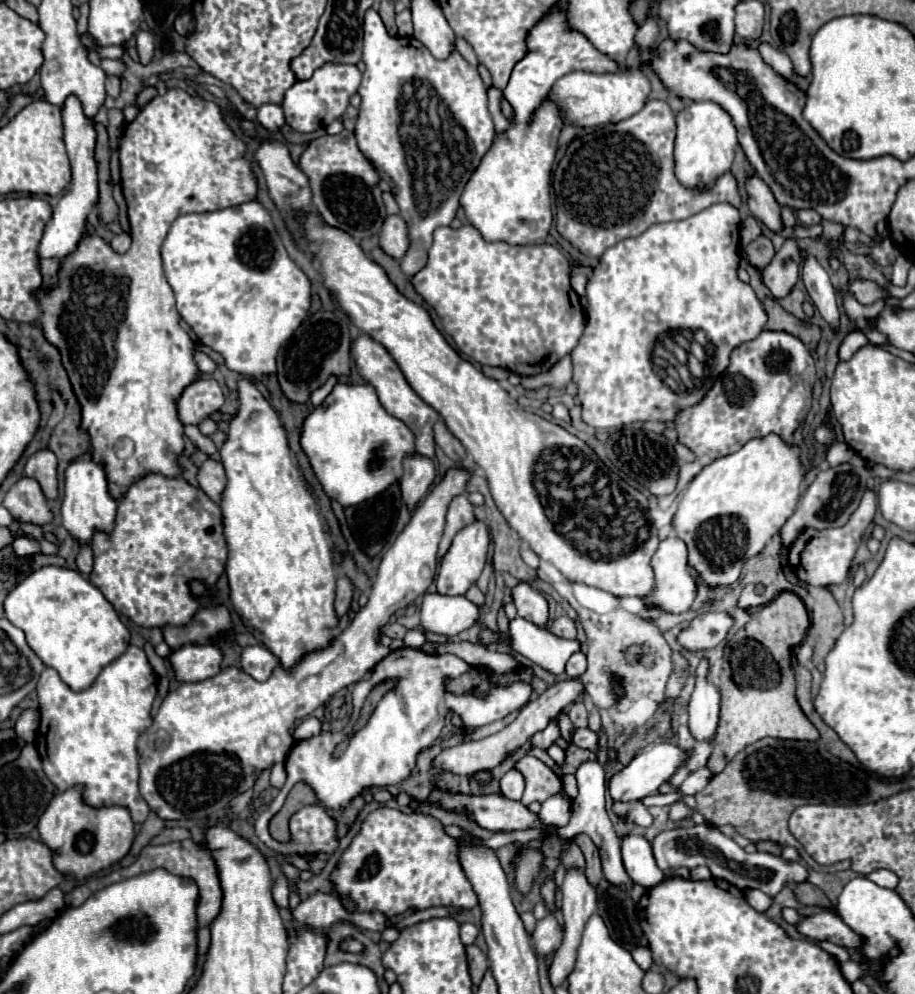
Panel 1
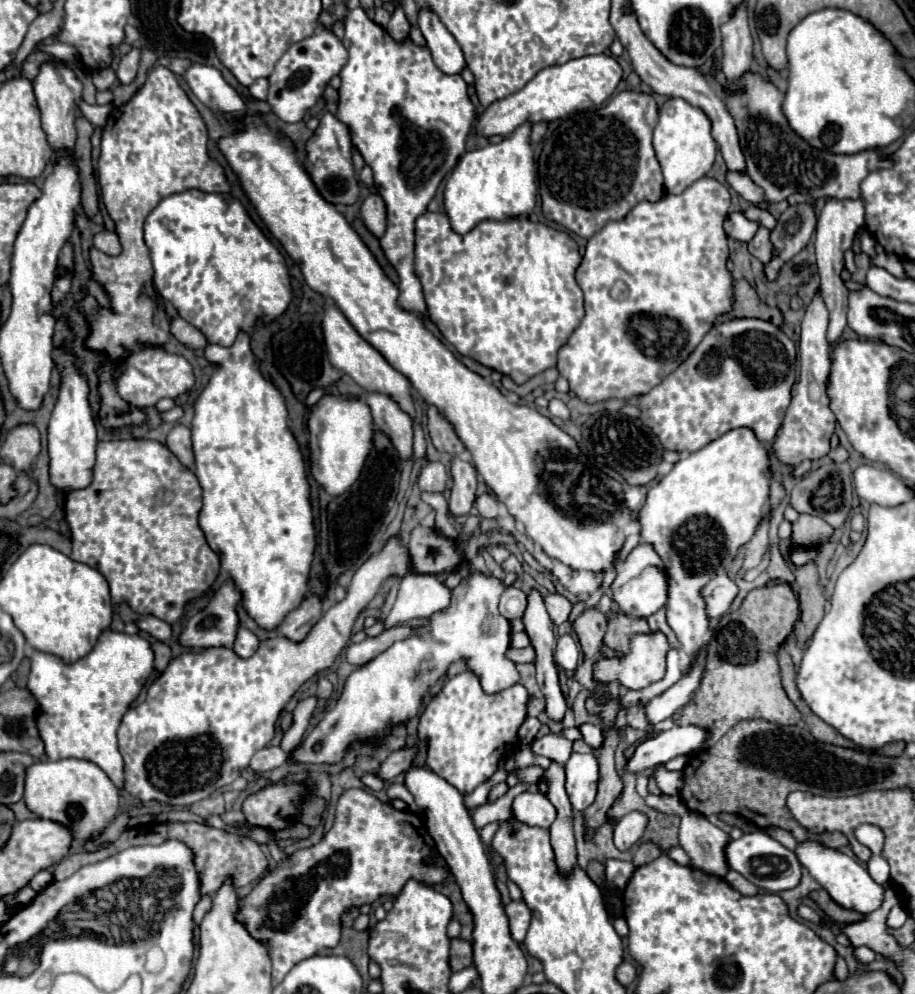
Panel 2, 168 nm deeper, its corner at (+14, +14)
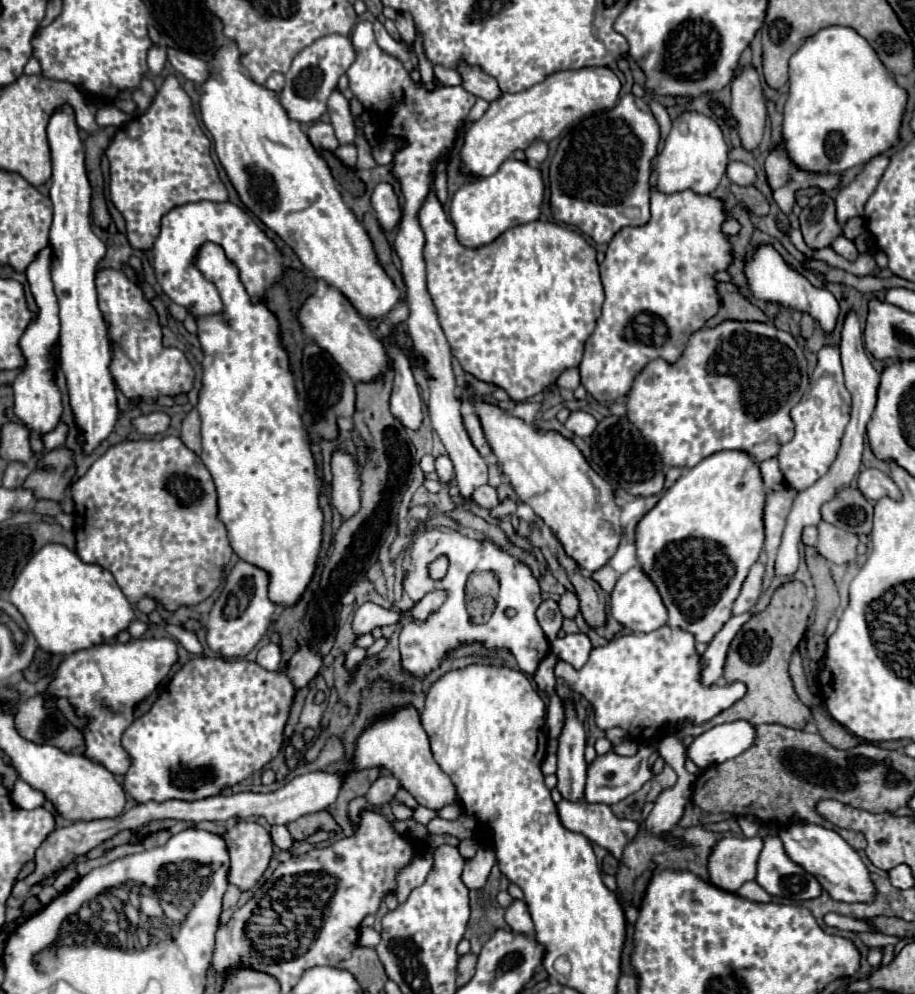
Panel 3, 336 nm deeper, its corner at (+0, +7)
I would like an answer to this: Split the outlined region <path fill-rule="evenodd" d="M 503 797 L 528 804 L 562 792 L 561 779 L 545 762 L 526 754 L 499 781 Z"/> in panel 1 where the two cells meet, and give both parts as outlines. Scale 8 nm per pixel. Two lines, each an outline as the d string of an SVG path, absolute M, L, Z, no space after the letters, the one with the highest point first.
M526 754L515 766L525 778L525 790L521 802L528 804L545 802L553 794L562 792L561 779L545 762Z
M511 768L499 781L499 786L503 792L503 797L509 798L509 800L521 801L525 790L525 778L520 770Z

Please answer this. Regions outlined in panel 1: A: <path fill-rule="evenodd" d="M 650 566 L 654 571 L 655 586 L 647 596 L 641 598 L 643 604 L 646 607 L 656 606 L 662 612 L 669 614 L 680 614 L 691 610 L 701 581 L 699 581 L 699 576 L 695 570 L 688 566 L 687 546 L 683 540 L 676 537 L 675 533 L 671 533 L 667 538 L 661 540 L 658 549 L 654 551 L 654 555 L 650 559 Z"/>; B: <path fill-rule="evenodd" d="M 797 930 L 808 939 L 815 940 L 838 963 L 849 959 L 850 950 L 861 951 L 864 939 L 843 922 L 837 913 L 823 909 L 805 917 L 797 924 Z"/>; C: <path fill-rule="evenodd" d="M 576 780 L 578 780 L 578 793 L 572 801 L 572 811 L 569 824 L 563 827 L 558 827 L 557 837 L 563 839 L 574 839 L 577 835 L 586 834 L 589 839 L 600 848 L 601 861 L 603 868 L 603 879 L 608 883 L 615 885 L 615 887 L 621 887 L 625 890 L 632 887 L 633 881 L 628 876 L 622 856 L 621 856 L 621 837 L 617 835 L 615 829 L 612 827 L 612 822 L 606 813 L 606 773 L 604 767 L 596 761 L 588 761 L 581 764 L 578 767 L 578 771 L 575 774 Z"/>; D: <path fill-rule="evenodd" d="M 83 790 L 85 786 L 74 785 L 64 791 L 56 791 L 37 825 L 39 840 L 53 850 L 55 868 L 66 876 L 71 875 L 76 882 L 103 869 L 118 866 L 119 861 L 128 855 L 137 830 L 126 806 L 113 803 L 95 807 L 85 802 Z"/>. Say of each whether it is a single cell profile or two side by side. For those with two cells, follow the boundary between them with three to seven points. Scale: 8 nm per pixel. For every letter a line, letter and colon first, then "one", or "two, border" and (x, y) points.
A: one
B: two, border (818, 942), (820, 940), (831, 941), (849, 950)
C: one
D: one

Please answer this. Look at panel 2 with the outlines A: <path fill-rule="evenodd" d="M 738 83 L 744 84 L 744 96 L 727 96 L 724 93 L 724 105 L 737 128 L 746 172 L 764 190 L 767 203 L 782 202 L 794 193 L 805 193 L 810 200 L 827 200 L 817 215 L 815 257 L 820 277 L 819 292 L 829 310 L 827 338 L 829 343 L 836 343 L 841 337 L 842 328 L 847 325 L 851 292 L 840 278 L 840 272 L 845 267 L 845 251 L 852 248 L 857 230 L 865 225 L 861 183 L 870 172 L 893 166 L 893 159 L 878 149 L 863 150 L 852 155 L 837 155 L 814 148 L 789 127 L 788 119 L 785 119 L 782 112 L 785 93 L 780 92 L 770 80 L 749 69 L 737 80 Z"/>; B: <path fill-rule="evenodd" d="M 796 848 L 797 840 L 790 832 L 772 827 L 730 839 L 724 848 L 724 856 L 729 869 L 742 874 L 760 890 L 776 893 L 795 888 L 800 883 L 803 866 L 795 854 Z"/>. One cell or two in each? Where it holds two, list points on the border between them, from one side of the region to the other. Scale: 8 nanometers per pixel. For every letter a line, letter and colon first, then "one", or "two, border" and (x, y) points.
A: two, border (860, 199), (830, 198), (827, 200)
B: two, border (764, 831), (779, 841), (794, 852)

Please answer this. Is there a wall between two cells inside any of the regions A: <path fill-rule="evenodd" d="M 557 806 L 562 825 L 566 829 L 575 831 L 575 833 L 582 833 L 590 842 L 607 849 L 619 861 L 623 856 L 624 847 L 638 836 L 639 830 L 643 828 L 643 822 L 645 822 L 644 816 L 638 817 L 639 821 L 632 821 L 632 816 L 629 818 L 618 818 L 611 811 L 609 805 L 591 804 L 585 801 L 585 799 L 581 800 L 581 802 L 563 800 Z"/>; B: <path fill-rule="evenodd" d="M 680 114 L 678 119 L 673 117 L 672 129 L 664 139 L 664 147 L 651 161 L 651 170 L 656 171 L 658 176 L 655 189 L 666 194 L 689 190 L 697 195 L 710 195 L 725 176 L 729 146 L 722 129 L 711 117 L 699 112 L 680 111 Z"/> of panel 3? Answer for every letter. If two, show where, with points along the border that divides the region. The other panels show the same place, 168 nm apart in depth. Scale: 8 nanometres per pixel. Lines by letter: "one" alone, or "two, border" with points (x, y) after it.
A: one
B: one

